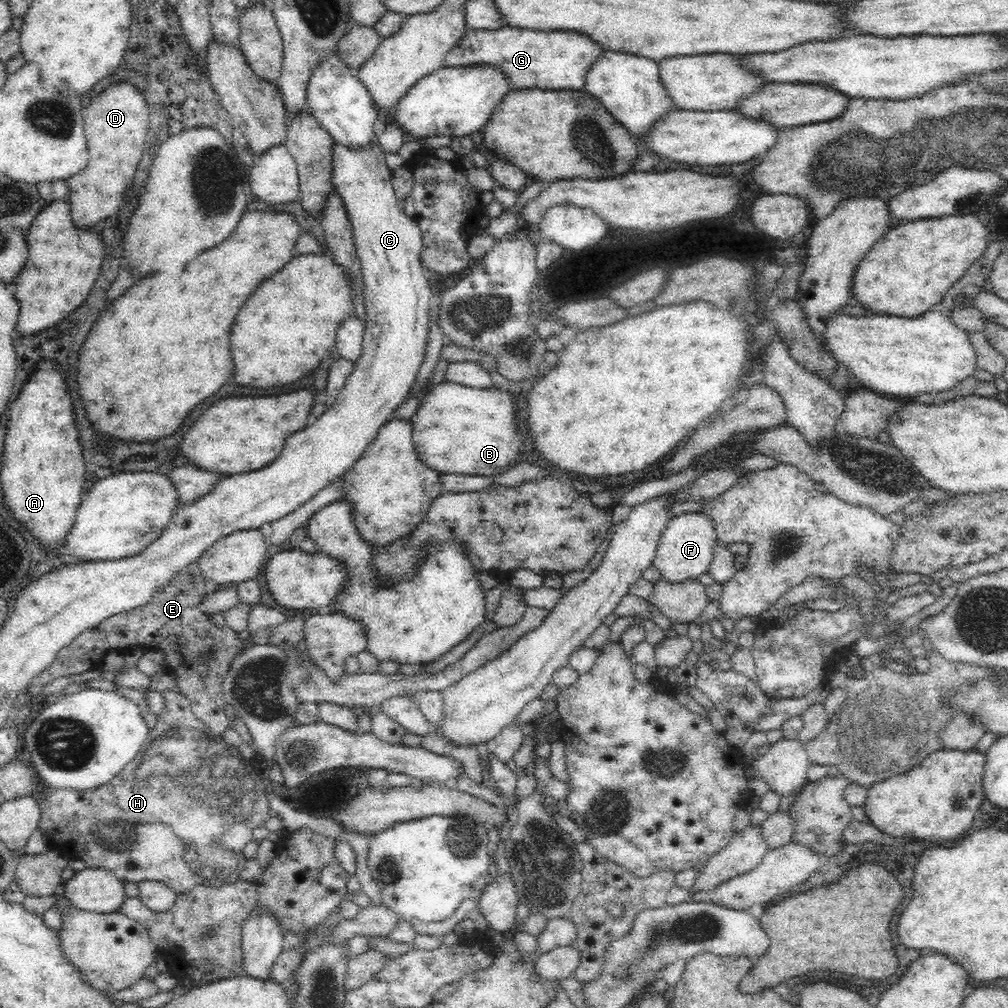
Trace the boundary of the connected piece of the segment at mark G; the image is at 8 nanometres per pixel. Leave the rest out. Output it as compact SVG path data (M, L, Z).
M508 26L498 30L465 27L464 36L447 52L444 64L464 66L495 66L511 88L542 90L583 90L584 77L590 65L604 52L591 38L576 31L532 30Z

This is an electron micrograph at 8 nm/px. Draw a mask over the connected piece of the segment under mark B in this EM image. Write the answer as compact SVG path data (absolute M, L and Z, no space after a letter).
M440 382L440 384L436 384L434 388L431 388L426 393L424 402L418 406L416 413L409 418L412 427L414 451L416 452L417 457L420 458L422 464L433 469L438 474L480 475L486 477L500 475L508 470L509 467L514 467L518 464L516 460L518 459L518 456L521 456L524 449L522 436L520 436L520 432L518 432L518 428L516 428L516 408L518 408L516 397L508 391L502 392L499 387L470 388L463 386L462 384L457 384L456 382Z

